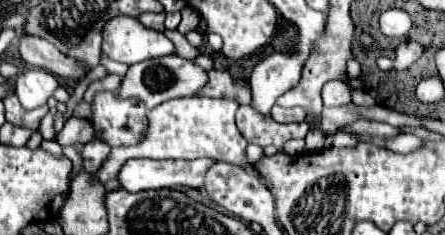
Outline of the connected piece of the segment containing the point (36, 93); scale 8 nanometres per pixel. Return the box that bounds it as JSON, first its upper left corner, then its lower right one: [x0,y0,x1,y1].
[16,69,58,109]

